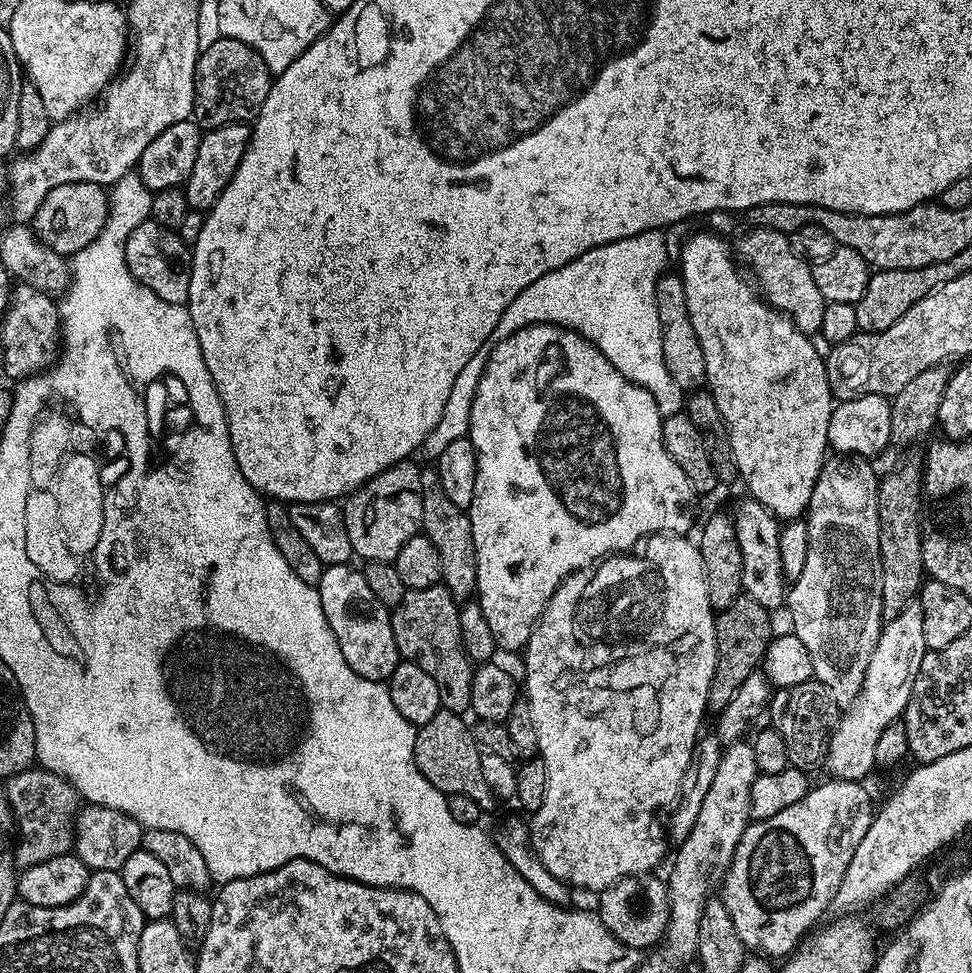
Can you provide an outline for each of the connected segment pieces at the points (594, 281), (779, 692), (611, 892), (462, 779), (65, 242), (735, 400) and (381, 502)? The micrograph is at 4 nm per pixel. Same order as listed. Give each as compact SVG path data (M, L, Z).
M643 232L586 250L538 282L530 282L494 326L492 340L505 340L532 324L554 324L586 338L630 382L642 386L654 398L661 417L678 415L686 408L686 390L666 370L662 354L662 330L656 305L656 283L668 264L665 233Z
M813 678L798 686L776 688L766 712L769 717L772 715L771 727L776 728L778 734L782 734L782 742L786 742L791 767L812 774L819 764L821 767L827 761L828 743L838 719L838 705L825 684Z
M658 875L626 877L599 893L598 915L600 921L607 926L610 934L614 934L614 938L618 938L631 948L648 950L659 945L664 939L664 931L668 928L670 920L668 885L661 877L659 880L656 876Z
M440 711L430 718L430 722L419 725L416 728L416 741L414 742L414 762L418 766L421 774L430 781L434 787L448 796L454 794L466 794L466 798L474 798L482 810L488 810L494 806L497 807L498 801L493 796L490 786L486 782L485 776L482 775L482 762L480 761L482 749L477 744L469 721L464 721L465 717L459 712Z
M70 182L66 186L54 186L46 198L42 198L42 206L38 206L30 227L36 237L50 250L54 250L65 258L70 258L78 250L90 246L98 234L102 234L102 226L106 226L108 217L109 193L101 185L90 182Z
M696 232L680 248L680 268L678 274L684 280L684 293L686 294L686 310L690 314L690 322L694 326L694 334L698 334L698 342L702 346L702 358L706 358L706 381L707 391L712 393L714 402L718 402L718 410L728 427L728 437L730 446L734 454L736 471L739 479L744 479L744 484L748 487L747 495L753 500L757 500L766 510L773 512L777 520L787 522L799 520L807 513L810 494L814 494L814 486L818 482L818 474L822 470L824 461L829 455L827 430L830 427L830 418L834 407L834 397L830 390L828 375L826 374L826 360L820 352L811 344L809 337L803 332L799 332L792 321L783 312L777 312L763 295L750 283L749 277L742 271L737 257L734 255L730 244L727 244L720 236L715 236L712 232Z
M406 459L382 470L382 474L370 478L343 501L346 534L350 534L352 551L357 557L361 556L361 561L395 561L398 550L421 531L422 468L412 463Z

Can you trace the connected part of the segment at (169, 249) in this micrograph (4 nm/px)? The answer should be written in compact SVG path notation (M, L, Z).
M149 218L132 231L124 243L124 257L130 274L142 286L154 290L158 298L171 304L187 305L190 294L190 274L192 273L192 254L189 245L184 244L179 231L162 226Z

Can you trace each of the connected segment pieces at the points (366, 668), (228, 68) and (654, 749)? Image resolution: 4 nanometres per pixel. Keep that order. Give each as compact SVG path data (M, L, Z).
M351 563L329 564L325 567L318 585L322 610L326 614L326 622L330 622L330 630L334 630L334 638L338 638L338 646L342 646L342 658L346 658L350 670L354 670L362 678L387 682L394 674L396 665L402 660L398 646L394 642L390 609L374 596L363 571L359 567L352 567Z
M220 36L212 45L205 47L196 63L196 81L194 82L194 119L201 129L207 130L226 126L227 124L243 124L251 121L260 113L266 102L266 94L270 94L274 74L266 66L264 59L246 42L238 42L229 36Z
M657 534L649 536L643 541L642 549L644 553L641 556L632 556L636 554L613 554L597 563L591 570L582 572L574 572L571 576L560 583L558 590L550 598L550 602L544 607L544 613L540 616L536 629L530 634L528 643L523 649L524 656L524 680L522 676L522 688L528 691L526 703L530 714L534 718L534 730L538 730L538 746L540 747L538 758L542 762L546 762L546 798L542 798L542 806L538 806L536 812L531 813L530 827L532 830L532 848L537 856L546 866L546 870L550 870L550 874L554 874L558 879L564 876L564 872L560 872L560 864L576 864L576 860L580 860L580 856L576 856L576 844L572 844L572 836L576 836L576 840L580 840L580 832L584 832L584 828L588 828L588 824L600 824L600 820L592 820L592 816L588 816L588 812L584 812L584 796L652 796L652 816L656 816L656 812L660 812L660 808L664 808L664 804L671 804L676 807L676 800L680 796L680 787L682 786L682 774L686 774L686 766L690 762L690 754L694 750L696 741L702 735L700 723L704 720L704 712L709 711L708 707L708 691L710 690L710 682L714 678L714 670L716 669L716 616L714 610L710 606L710 594L706 594L706 570L702 570L702 554L699 547L695 543L688 541L689 537L684 534Z

